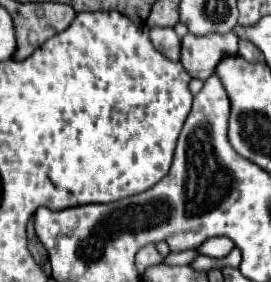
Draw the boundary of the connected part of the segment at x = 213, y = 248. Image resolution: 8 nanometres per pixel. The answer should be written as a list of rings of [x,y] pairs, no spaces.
[[[213,237],[207,239],[205,243],[201,243],[201,249],[197,249],[201,255],[213,257],[213,259],[223,259],[229,255],[229,251],[233,249],[233,241],[225,239],[225,237]]]

